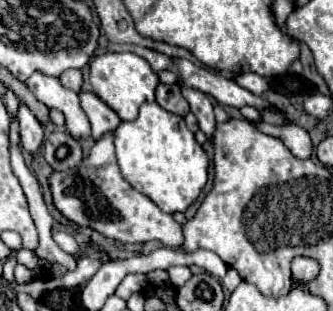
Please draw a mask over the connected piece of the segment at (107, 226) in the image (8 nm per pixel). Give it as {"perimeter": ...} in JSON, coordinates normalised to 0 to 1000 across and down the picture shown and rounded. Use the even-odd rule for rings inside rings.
{"perimeter":[[[339,428],[297,441],[237,537],[159,550],[147,569],[147,601],[165,672],[225,723],[273,730],[303,756],[363,781],[441,781],[471,768],[505,794],[550,788],[544,723],[508,685],[489,685],[447,633],[405,614],[357,556]]]}

